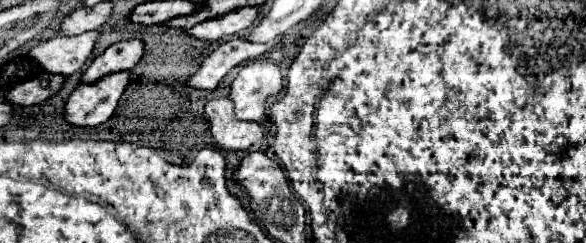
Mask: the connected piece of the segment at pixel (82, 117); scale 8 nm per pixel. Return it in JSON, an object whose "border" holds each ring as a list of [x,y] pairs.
{"border":[[[116,72],[102,76],[94,84],[80,84],[66,100],[66,120],[74,126],[100,126],[116,110],[130,72]]]}

